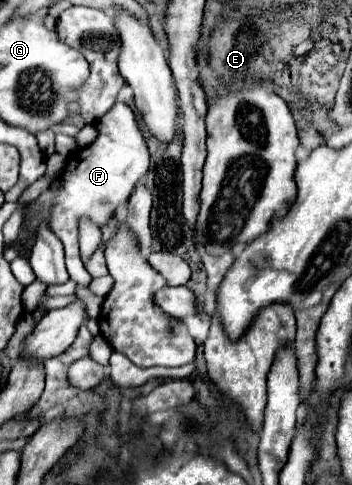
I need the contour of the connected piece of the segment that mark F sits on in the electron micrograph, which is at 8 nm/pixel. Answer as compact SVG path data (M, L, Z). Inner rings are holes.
M116 103L106 115L102 115L96 121L96 129L98 129L98 137L92 145L68 155L66 169L62 173L62 181L58 185L58 191L46 191L40 197L38 215L34 215L34 219L30 221L32 237L36 237L38 223L48 217L52 231L56 233L56 237L64 245L68 275L72 281L78 283L76 297L80 297L88 303L88 317L98 317L102 297L98 297L86 289L86 285L90 283L92 277L84 269L80 253L78 253L78 219L90 217L100 227L104 223L108 223L108 219L114 215L118 205L128 201L128 197L134 189L134 183L138 183L138 179L146 177L148 163L150 163L144 135L140 133L136 115L132 113L132 109L128 105ZM46 197L48 197L48 201L46 201Z

